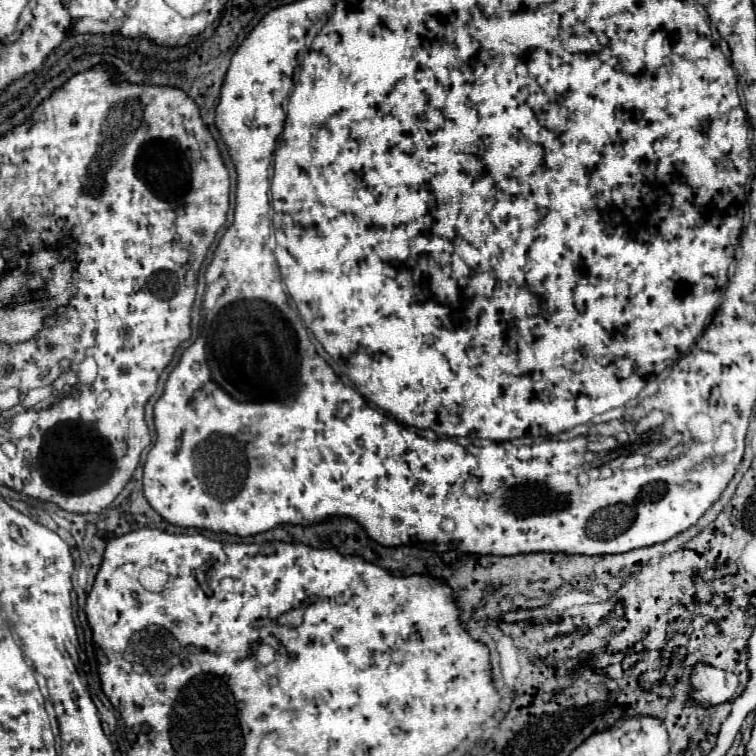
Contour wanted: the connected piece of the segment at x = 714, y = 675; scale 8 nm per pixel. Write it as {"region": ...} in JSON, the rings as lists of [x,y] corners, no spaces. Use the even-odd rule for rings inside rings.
{"region":[[[698,663],[690,671],[690,685],[690,697],[696,705],[714,707],[728,701],[734,695],[738,687],[738,677],[724,675],[722,669]]]}

